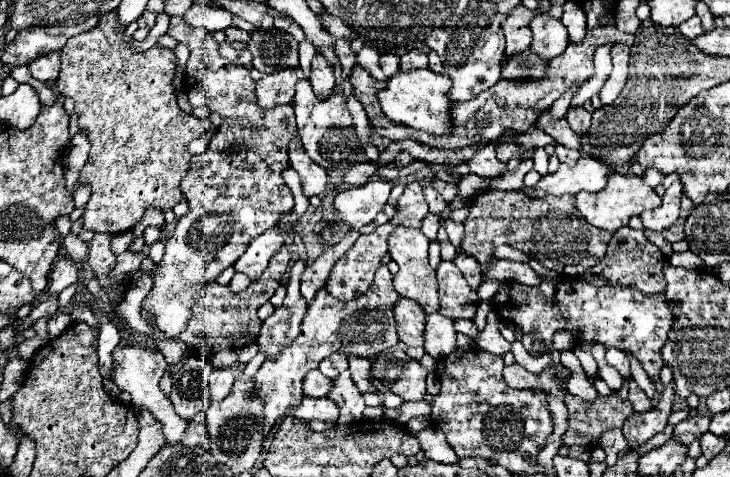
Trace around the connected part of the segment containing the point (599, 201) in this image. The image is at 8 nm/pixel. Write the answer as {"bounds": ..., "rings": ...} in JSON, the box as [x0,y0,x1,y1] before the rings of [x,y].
{"bounds":[575,173,661,233],"rings":[[[611,173],[607,187],[599,193],[585,193],[583,191],[583,193],[575,195],[575,207],[579,209],[583,219],[587,223],[591,223],[599,229],[611,231],[611,233],[615,233],[619,227],[627,225],[633,215],[641,215],[645,209],[655,209],[659,205],[661,205],[661,197],[653,191],[653,187],[643,183],[641,177],[621,175],[621,173]]]}

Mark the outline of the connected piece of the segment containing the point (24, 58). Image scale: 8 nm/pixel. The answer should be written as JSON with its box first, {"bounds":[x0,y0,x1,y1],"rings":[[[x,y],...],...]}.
{"bounds":[1,15,101,65],"rings":[[[101,15],[89,17],[89,21],[75,25],[75,27],[27,27],[17,33],[13,43],[7,43],[1,61],[7,65],[29,65],[41,55],[47,55],[51,51],[59,51],[69,37],[79,35],[83,31],[95,29]]]}

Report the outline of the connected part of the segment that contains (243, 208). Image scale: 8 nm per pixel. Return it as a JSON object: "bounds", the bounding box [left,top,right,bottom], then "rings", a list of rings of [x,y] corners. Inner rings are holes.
{"bounds":[143,17,295,339],"rings":[[[171,17],[169,31],[179,43],[185,43],[190,53],[185,69],[187,81],[187,97],[193,107],[209,107],[213,113],[221,115],[221,129],[217,137],[211,139],[205,153],[195,155],[191,159],[189,171],[181,183],[183,195],[189,205],[189,213],[177,221],[173,237],[165,245],[165,255],[159,261],[159,273],[153,277],[153,289],[143,301],[143,309],[155,317],[159,331],[165,333],[167,339],[177,339],[189,323],[193,313],[193,305],[197,297],[201,297],[201,287],[215,281],[215,277],[235,265],[235,261],[245,253],[249,243],[273,227],[287,211],[293,209],[293,193],[283,183],[283,169],[289,167],[287,145],[295,133],[295,117],[291,105],[279,105],[275,109],[263,111],[255,103],[255,81],[249,75],[249,69],[225,63],[219,53],[219,44],[206,29],[191,29],[183,17]]]}

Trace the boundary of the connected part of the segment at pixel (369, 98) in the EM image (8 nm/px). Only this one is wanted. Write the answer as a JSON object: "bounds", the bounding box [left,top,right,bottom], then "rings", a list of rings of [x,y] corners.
{"bounds":[349,63,391,135],"rings":[[[355,63],[355,67],[353,67],[353,73],[351,73],[351,77],[349,77],[349,83],[351,83],[351,87],[353,87],[355,99],[361,101],[361,105],[363,105],[365,111],[367,111],[369,125],[375,127],[377,133],[381,135],[379,127],[387,127],[385,123],[391,123],[391,121],[383,121],[383,119],[381,119],[381,115],[385,115],[385,113],[381,113],[381,105],[379,105],[379,101],[377,101],[377,93],[379,93],[381,89],[385,89],[385,83],[373,79],[359,63]]]}

